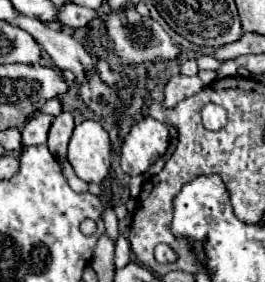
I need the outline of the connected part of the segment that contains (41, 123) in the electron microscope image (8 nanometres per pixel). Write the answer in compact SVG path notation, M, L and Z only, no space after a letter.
M38 112L36 116L32 116L24 130L22 130L22 144L24 146L36 146L36 144L46 144L46 138L48 138L48 130L54 122L54 116L50 114L42 114Z

